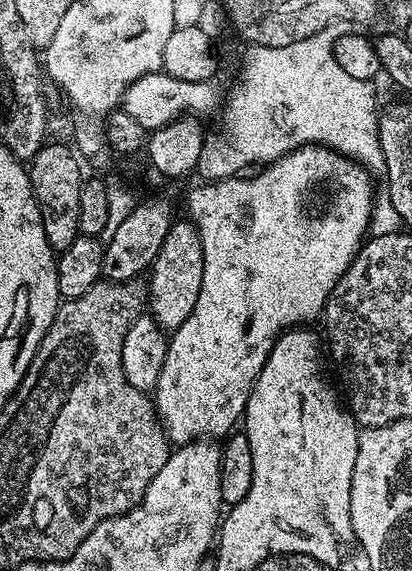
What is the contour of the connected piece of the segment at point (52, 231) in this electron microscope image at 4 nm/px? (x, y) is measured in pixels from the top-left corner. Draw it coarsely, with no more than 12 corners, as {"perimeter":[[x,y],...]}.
{"perimeter":[[47,143],[28,162],[50,248],[80,236],[79,154]]}

